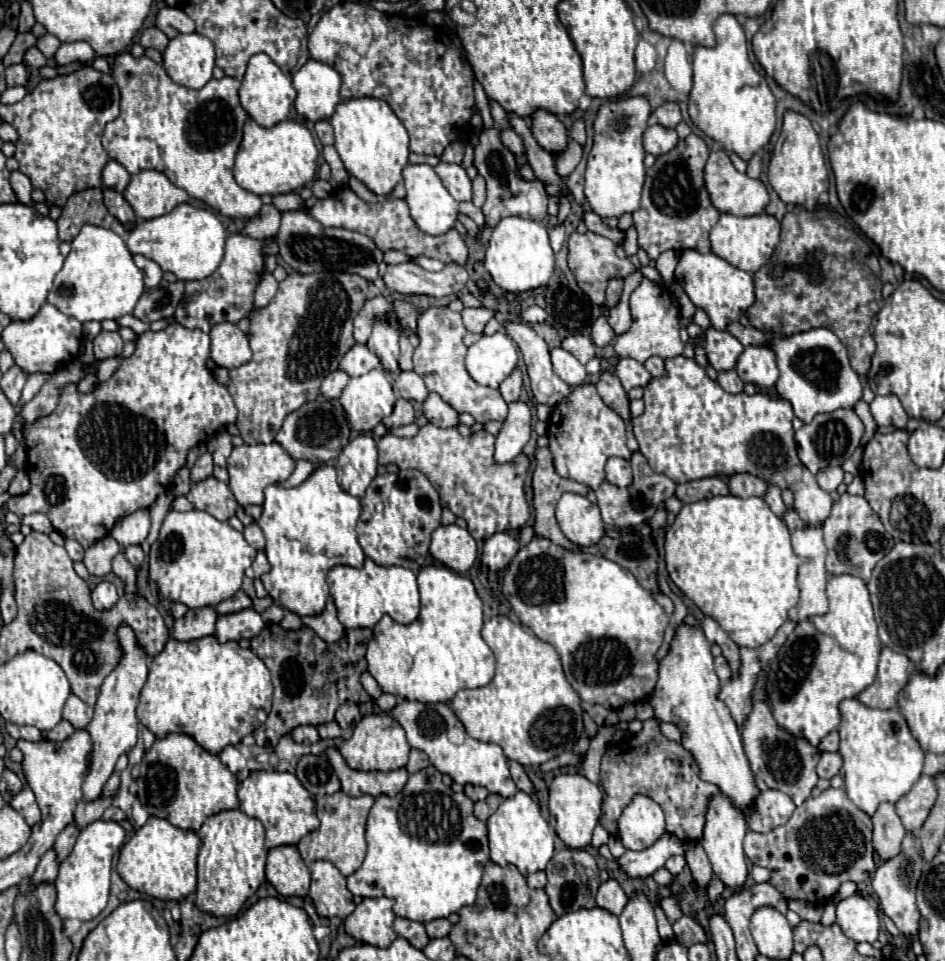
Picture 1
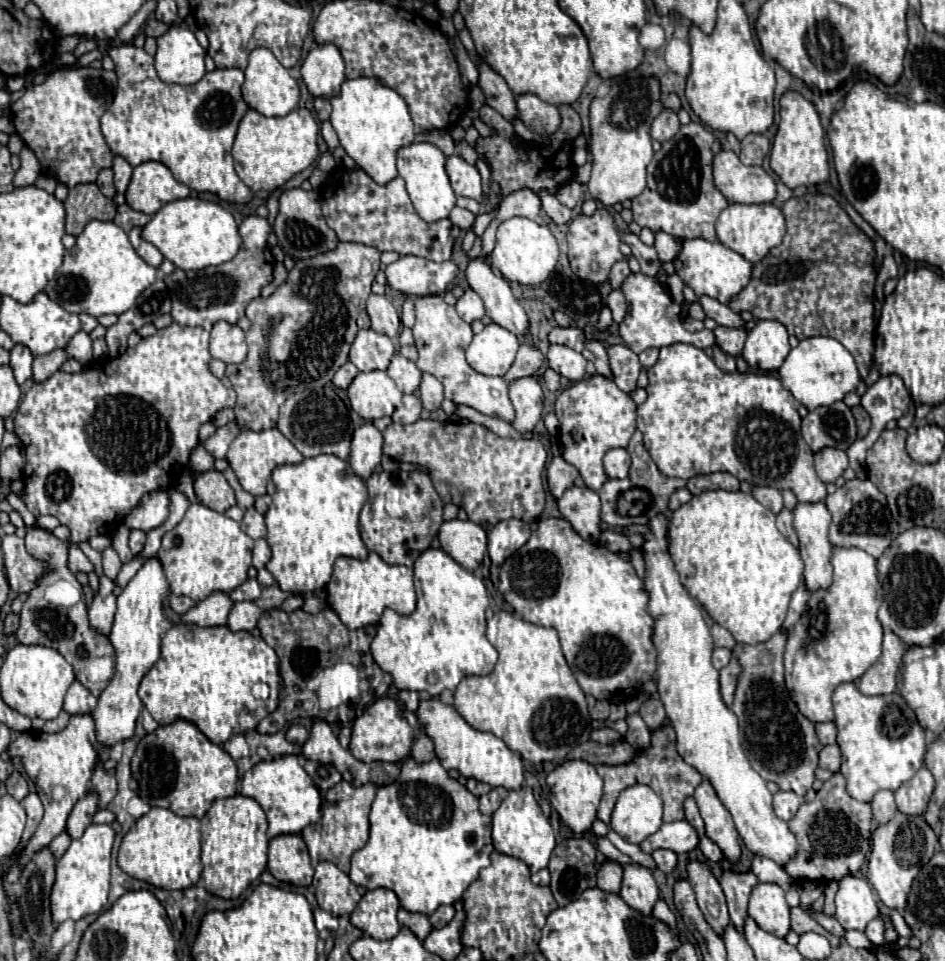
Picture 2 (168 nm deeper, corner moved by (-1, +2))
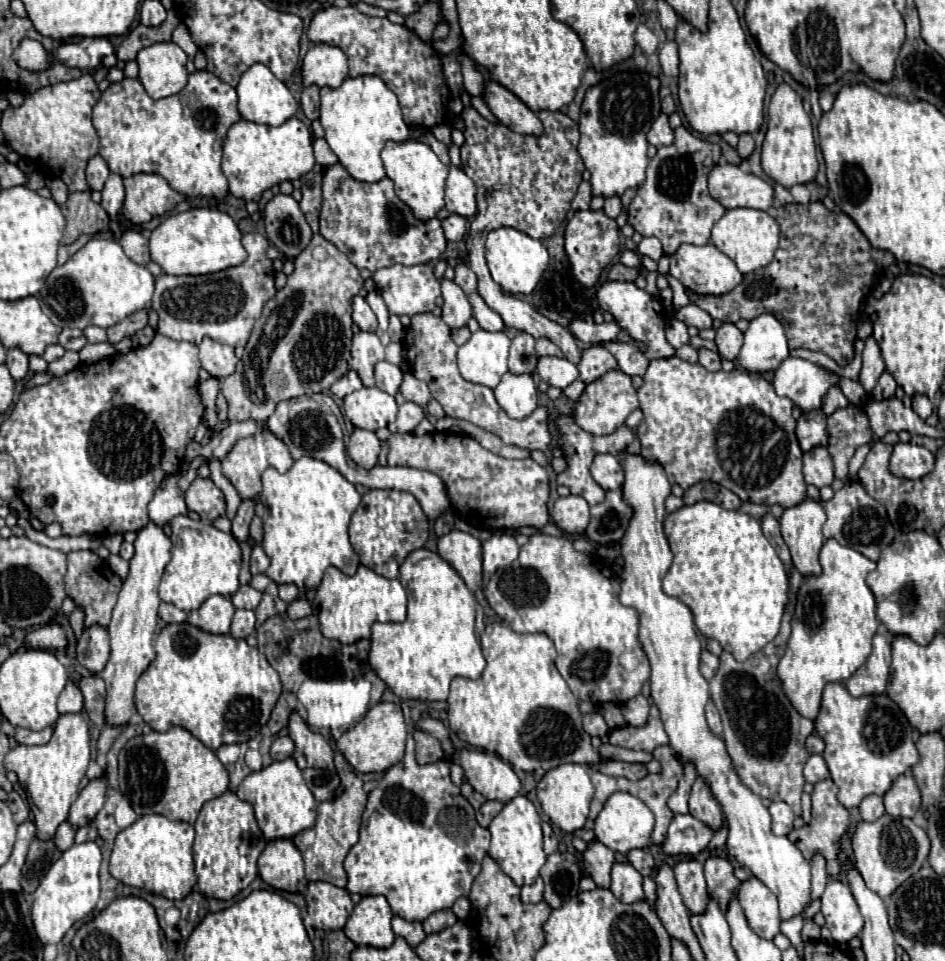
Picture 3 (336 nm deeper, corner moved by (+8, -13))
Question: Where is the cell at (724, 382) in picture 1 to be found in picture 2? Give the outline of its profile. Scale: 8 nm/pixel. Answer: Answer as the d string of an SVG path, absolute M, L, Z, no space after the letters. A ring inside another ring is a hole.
M714 345L712 347L714 349L714 355L712 355L712 359L714 359L714 363L722 369L722 371L728 371L728 373L732 373L734 369L736 369L736 359L732 357L732 355L728 355L728 353L724 353L718 345Z

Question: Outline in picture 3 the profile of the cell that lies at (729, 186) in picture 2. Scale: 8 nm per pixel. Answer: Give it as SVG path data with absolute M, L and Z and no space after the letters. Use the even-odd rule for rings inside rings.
M727 162L713 166L709 172L709 194L725 210L769 210L773 204L773 188L769 182Z

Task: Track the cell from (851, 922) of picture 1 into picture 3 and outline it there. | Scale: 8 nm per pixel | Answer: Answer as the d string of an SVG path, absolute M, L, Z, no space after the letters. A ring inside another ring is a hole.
M829 880L821 896L821 912L825 916L825 926L829 928L835 942L849 942L863 928L863 916L857 902L849 890L839 880Z

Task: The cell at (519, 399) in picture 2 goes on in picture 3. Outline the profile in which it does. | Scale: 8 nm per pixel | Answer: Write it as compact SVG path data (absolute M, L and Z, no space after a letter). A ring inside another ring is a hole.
M507 372L493 392L501 408L513 420L523 420L537 408L537 386L527 374L515 376Z

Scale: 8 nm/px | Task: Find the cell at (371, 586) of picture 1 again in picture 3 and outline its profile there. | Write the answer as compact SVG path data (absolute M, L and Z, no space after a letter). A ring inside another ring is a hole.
M331 566L325 570L325 576L315 590L313 608L325 638L339 640L341 644L353 644L357 640L369 638L369 630L375 622L403 622L407 594L399 580L387 580L367 566L359 566L355 576L345 576Z

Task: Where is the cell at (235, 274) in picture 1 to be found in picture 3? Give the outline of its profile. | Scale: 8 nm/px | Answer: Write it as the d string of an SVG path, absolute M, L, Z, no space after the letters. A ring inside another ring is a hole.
M243 234L247 260L239 266L227 268L207 276L169 276L155 280L155 294L151 308L159 314L157 332L171 340L187 340L201 344L205 336L219 344L245 346L253 322L261 316L263 304L275 296L273 264L265 256L269 240L259 234Z

